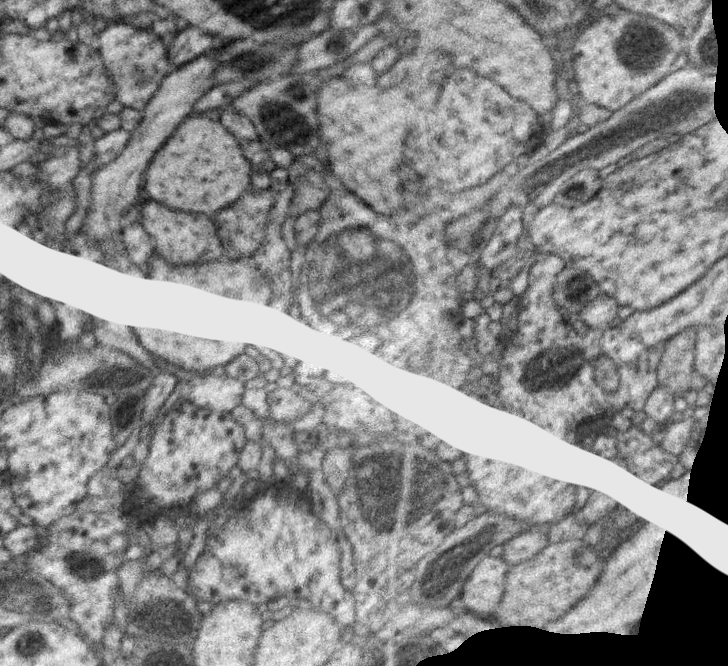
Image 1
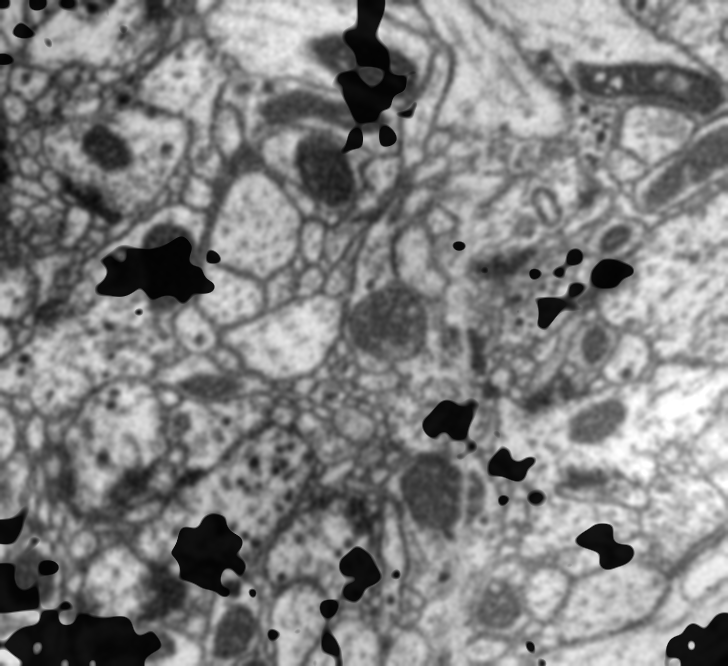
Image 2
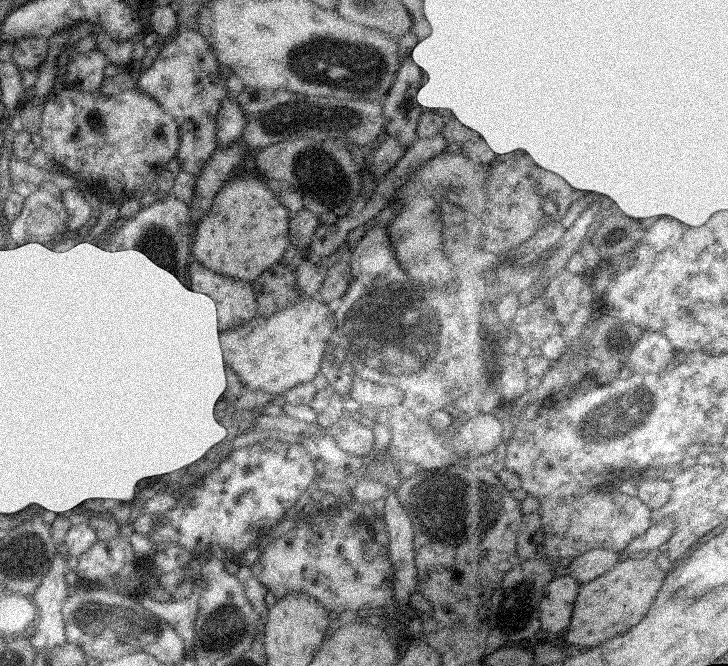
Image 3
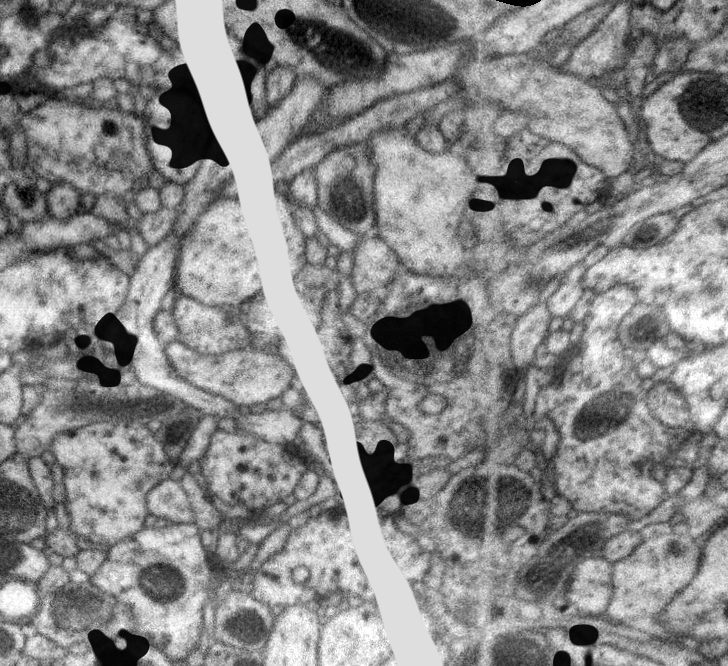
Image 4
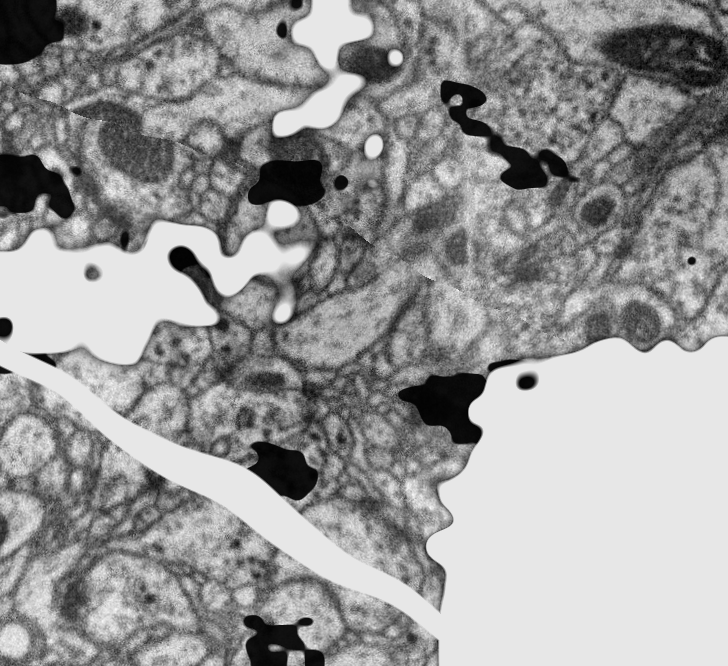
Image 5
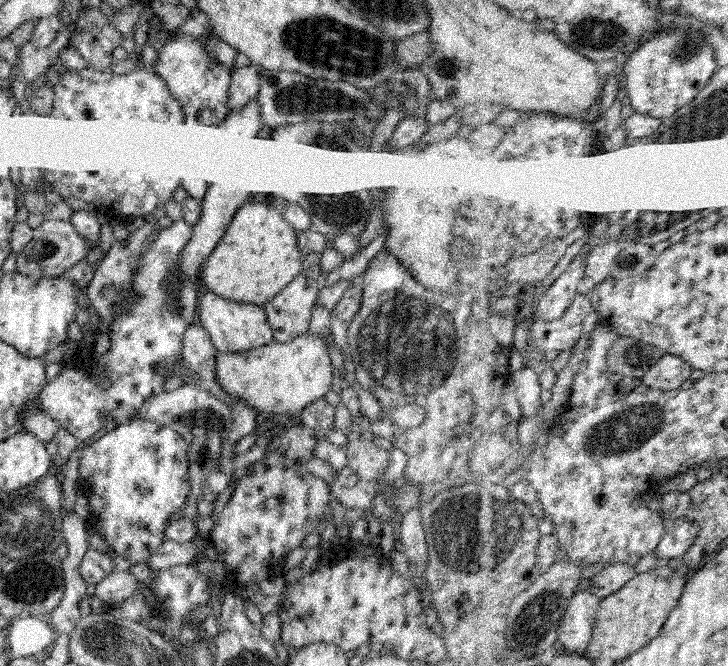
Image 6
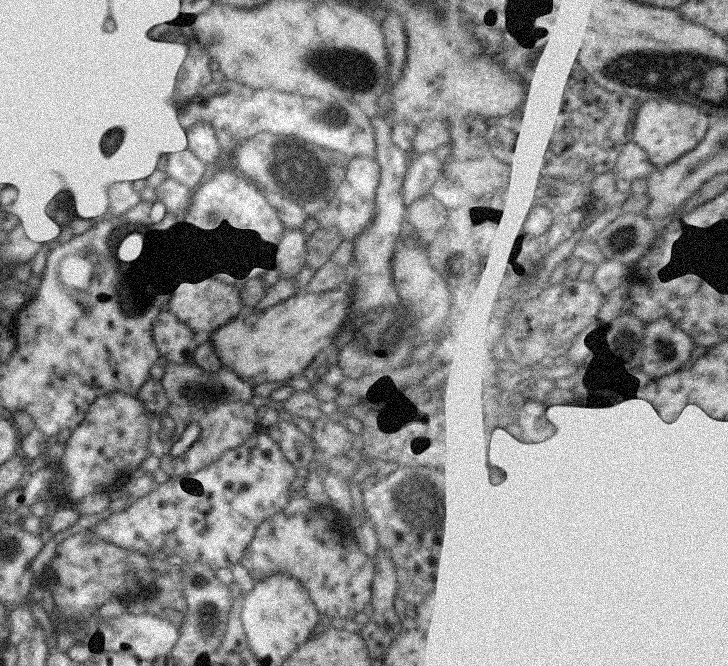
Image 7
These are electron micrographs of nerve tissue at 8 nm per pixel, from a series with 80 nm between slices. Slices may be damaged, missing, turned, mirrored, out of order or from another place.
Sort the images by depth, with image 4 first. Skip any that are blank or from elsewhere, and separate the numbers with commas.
4, 1, 6, 3, 2, 7, 5

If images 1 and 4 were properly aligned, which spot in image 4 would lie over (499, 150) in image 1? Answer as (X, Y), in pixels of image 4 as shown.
(566, 205)

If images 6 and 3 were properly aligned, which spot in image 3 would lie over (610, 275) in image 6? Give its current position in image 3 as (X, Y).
(601, 252)

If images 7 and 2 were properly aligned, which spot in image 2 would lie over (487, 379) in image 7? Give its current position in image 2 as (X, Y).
(465, 369)

